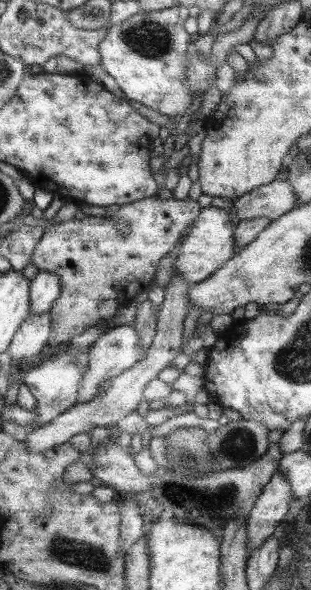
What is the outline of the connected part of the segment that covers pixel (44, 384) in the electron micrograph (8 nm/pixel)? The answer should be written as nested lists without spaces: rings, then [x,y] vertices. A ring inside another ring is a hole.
[[[65,348],[57,351],[55,354],[48,351],[45,354],[48,354],[50,358],[42,361],[42,363],[32,369],[26,368],[24,377],[22,378],[23,383],[28,386],[29,391],[37,401],[36,408],[33,411],[34,415],[36,415],[34,416],[34,423],[28,432],[46,425],[46,423],[54,420],[61,413],[66,412],[68,408],[79,403],[78,396],[80,396],[80,386],[82,386],[84,371],[78,369],[72,363],[71,355]]]

